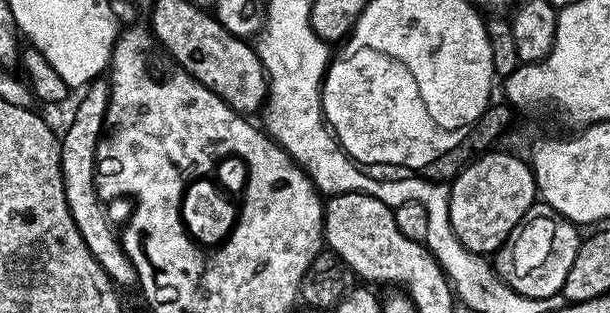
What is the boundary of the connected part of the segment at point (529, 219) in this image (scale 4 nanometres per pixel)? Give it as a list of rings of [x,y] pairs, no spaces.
[[[540,201],[534,202],[509,242],[496,251],[496,274],[501,274],[500,278],[511,285],[511,289],[527,297],[561,295],[563,281],[567,281],[567,273],[575,261],[575,253],[581,248],[582,236],[577,235],[577,231],[578,228],[568,219],[562,219],[555,209]]]

